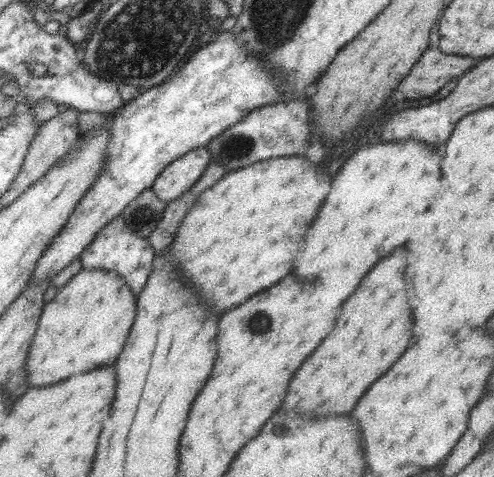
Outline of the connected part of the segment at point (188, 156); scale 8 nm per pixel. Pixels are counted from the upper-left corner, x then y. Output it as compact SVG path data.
M199 147L190 150L167 164L154 180L150 188L153 194L166 205L179 196L181 192L191 188L205 172L211 156L207 149Z

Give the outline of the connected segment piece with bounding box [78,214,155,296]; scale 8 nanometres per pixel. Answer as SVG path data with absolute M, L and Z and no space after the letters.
M119 214L113 220L109 220L103 228L100 228L99 232L96 232L95 238L91 240L88 248L85 248L78 258L83 270L112 271L127 284L136 296L141 292L143 284L147 282L147 276L151 272L151 264L153 264L155 256L153 248L148 243L146 238L127 230L123 216Z

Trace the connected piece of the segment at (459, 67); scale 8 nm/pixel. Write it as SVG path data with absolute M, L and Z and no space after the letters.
M429 48L421 54L417 64L411 68L409 76L403 78L397 90L409 100L431 96L436 94L445 82L474 67L475 62L477 60L473 57L449 56L439 52L437 48Z

